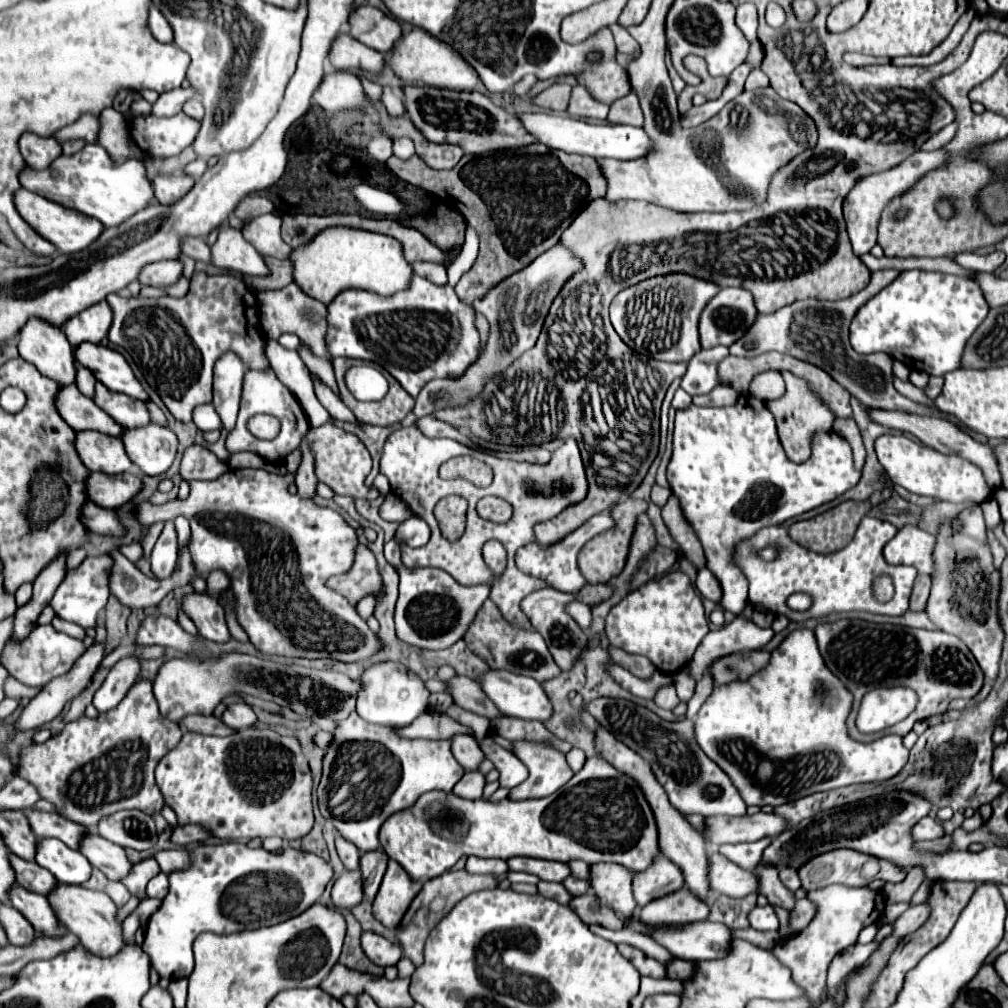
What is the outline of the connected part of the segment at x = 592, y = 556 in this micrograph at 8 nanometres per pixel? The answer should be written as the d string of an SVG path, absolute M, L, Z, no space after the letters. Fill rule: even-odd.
M628 496L623 503L611 510L611 517L615 517L615 529L607 531L607 533L599 533L599 537L587 541L587 545L583 545L583 549L579 551L579 569L585 577L587 583L607 583L611 577L619 575L625 559L627 559L627 551L629 551L629 541L633 535L633 527L635 527L635 519L639 513L645 513L645 509L633 509L633 498Z

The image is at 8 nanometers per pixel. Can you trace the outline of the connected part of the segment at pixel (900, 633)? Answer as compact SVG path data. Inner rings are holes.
M839 619L821 625L821 657L825 665L845 683L853 693L853 707L859 709L859 701L869 689L905 685L919 695L917 709L899 725L887 727L875 735L907 735L917 721L929 719L935 713L945 713L953 699L973 699L983 687L983 671L977 665L973 653L955 637L943 631L911 629L891 623L869 623Z

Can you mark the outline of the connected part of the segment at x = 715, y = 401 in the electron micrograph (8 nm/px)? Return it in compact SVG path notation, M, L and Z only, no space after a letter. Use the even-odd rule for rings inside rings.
M717 385L711 393L693 397L693 403L699 407L725 407L725 405L735 405L737 399L739 399L739 393L735 389Z

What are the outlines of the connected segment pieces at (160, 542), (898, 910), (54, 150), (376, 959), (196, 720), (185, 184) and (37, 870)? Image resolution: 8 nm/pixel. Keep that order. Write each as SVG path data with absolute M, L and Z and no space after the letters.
M167 521L151 551L151 571L157 579L165 579L173 573L175 563L177 563L177 529L173 521Z
M893 903L893 905L887 905L885 907L885 913L883 913L883 919L879 921L879 925L893 923L905 909L909 909L909 903Z
M25 133L19 139L19 149L29 167L45 169L53 159L61 155L61 145L53 137L39 137Z
M365 931L363 939L361 939L361 945L363 945L363 953L367 953L367 957L375 965L387 967L387 965L395 965L401 959L401 947L387 941L385 937L381 937L377 933Z
M187 715L183 721L179 721L179 727L183 731L191 731L191 733L203 733L203 735L219 735L219 737L225 737L225 735L231 735L233 729L229 729L227 725L223 725L221 719L209 715Z
M157 175L153 179L155 197L161 205L173 205L179 197L187 195L193 187L193 177L189 175Z
M11 853L11 867L15 869L15 881L17 885L33 891L33 893L41 893L41 895L47 895L55 885L55 877L39 867L35 861L23 861L21 857L15 857Z

